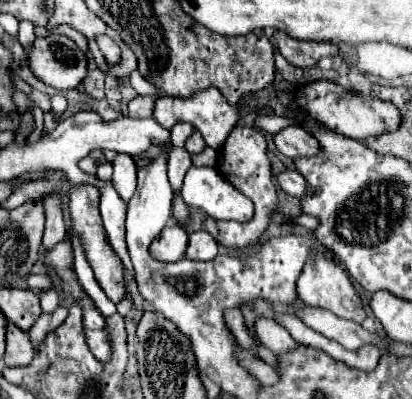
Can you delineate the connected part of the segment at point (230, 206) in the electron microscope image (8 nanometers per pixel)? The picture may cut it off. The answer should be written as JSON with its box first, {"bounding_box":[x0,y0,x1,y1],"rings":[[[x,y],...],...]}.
{"bounding_box":[181,166,253,222],"rings":[[[191,166],[181,196],[191,208],[205,210],[215,220],[247,222],[253,218],[253,202],[243,196],[229,180],[217,174],[215,168]]]}

